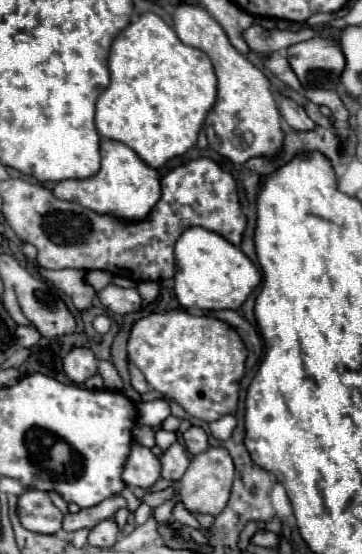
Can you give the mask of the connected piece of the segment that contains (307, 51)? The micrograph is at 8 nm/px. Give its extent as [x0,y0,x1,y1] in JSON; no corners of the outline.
[286,36,344,90]

